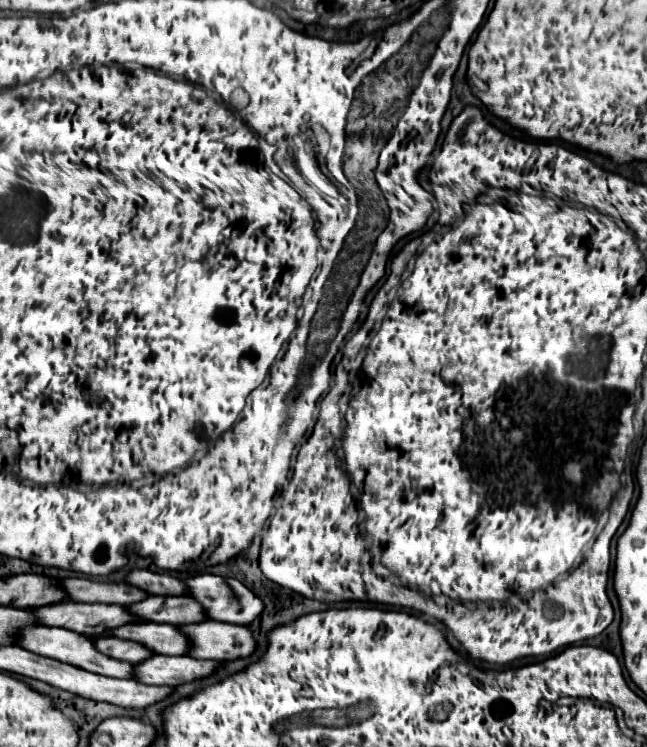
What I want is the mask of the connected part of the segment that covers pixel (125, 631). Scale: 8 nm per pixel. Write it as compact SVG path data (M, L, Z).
M150 621L126 623L122 627L108 629L102 633L102 637L108 637L108 635L136 641L148 647L150 651L162 653L162 655L186 655L184 647L188 647L184 643L184 635L180 635L180 631L176 631L176 627L168 623L150 623Z

